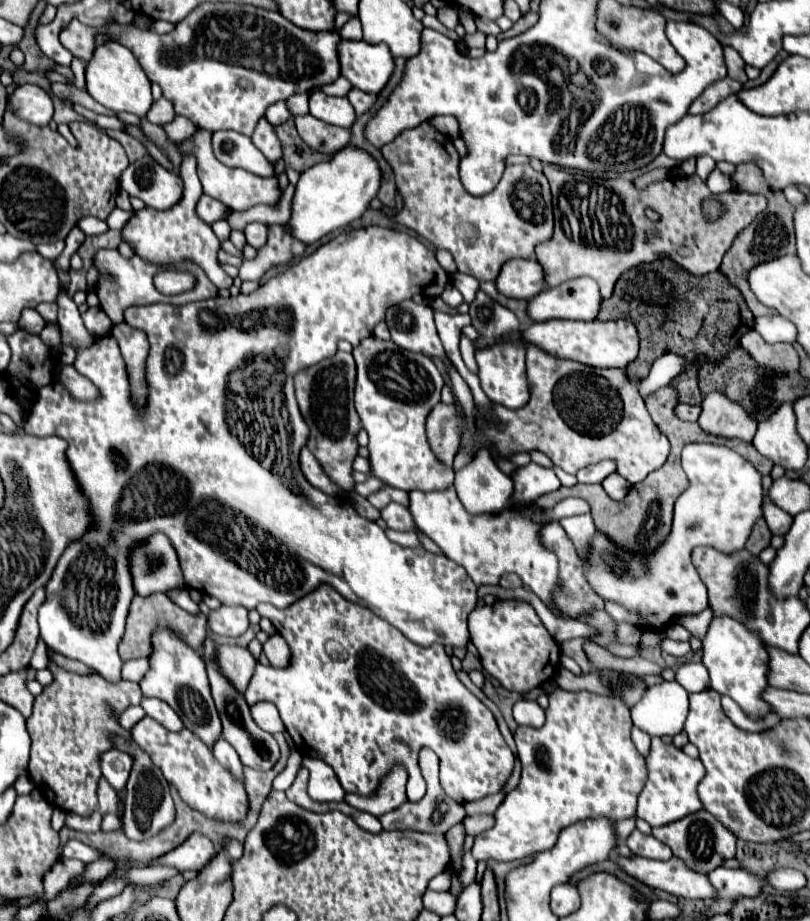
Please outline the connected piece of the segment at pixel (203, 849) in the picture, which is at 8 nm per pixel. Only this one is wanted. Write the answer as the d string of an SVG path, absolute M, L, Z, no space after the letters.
M190 836L186 844L174 848L174 852L168 852L166 856L154 860L152 864L166 864L166 866L176 866L180 872L184 870L200 870L204 864L210 862L210 858L216 854L214 844L206 840L206 836Z

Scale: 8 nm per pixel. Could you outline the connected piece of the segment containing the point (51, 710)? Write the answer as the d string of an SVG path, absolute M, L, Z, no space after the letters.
M52 662L48 668L54 672L54 682L50 686L46 686L40 696L36 696L32 716L28 718L28 732L32 738L28 774L34 780L34 784L42 790L44 798L50 804L54 804L66 812L76 812L80 816L88 816L98 806L96 788L98 788L98 780L100 780L100 756L104 754L104 750L112 748L112 742L108 736L118 734L118 736L130 738L130 732L120 728L118 716L128 706L139 705L143 695L139 684L135 682L121 680L112 684L97 673L78 675L64 672Z

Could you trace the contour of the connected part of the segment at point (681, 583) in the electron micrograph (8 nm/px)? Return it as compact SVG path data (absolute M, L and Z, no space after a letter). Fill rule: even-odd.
M688 444L682 450L682 468L690 480L690 486L676 500L672 530L670 530L668 538L654 552L650 552L650 554L630 552L630 550L622 548L620 544L614 544L602 532L596 532L590 542L590 548L586 552L586 558L584 558L584 568L586 568L584 574L586 574L586 580L590 580L588 584L592 586L592 590L602 600L616 602L616 604L624 606L626 610L636 612L644 620L640 624L640 628L644 628L644 630L660 632L666 628L666 624L670 624L674 618L678 618L682 614L698 614L698 612L706 610L708 594L706 594L704 582L696 574L696 568L690 560L692 550L696 546L710 546L710 548L732 550L732 552L740 550L740 548L744 548L746 540L750 538L754 524L762 518L762 502L764 502L764 490L762 490L762 482L760 482L762 476L748 460L744 460L732 448L720 446L720 444ZM614 568L626 568L626 572L618 574L618 572L614 572Z

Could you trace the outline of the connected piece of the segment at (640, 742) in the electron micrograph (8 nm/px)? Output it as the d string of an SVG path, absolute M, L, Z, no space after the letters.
M632 728L632 742L636 744L636 748L638 748L638 752L642 756L648 754L648 750L650 750L650 736L646 732L642 732L640 728Z

